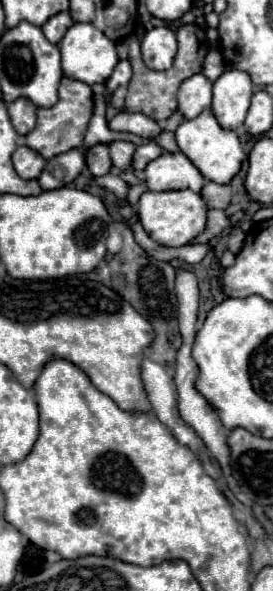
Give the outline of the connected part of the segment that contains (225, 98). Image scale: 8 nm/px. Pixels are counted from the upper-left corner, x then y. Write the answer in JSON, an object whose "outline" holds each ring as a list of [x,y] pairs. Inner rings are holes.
{"outline":[[[227,69],[213,83],[211,109],[223,129],[239,129],[245,121],[249,101],[253,97],[253,83],[247,73],[239,69]]]}

